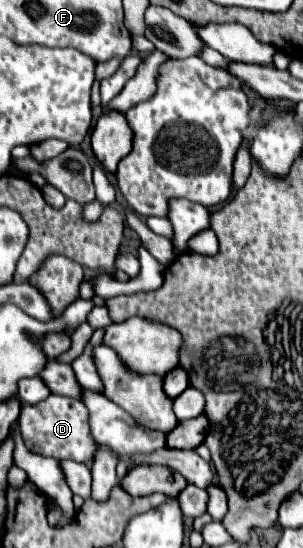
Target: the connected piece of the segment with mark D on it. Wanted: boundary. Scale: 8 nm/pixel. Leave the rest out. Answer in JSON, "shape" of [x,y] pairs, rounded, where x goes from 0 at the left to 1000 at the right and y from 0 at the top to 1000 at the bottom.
{"shape":[[[168,719],[129,737],[83,741],[63,759],[63,781],[89,818],[102,818],[102,825],[129,825],[135,832],[168,832],[188,839],[248,839],[274,847],[300,843],[314,832],[314,807],[287,770],[287,745],[248,726]]]}

